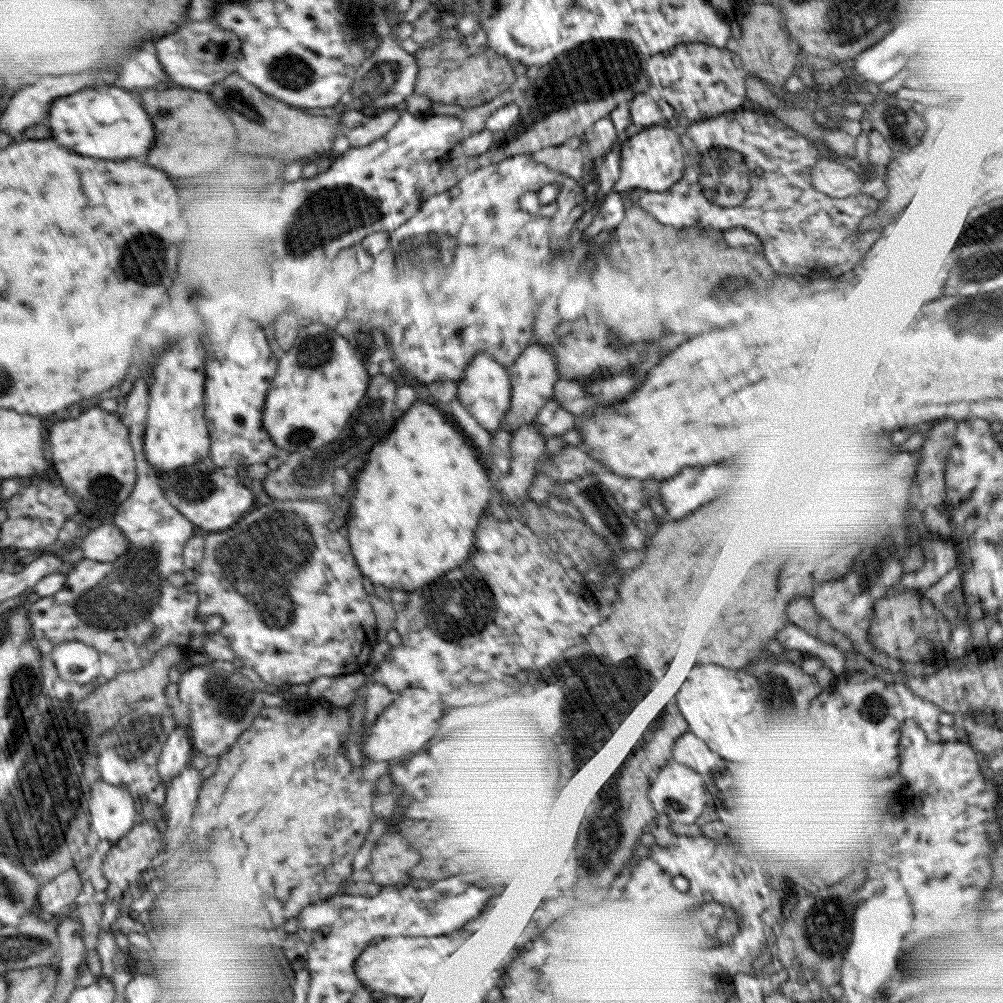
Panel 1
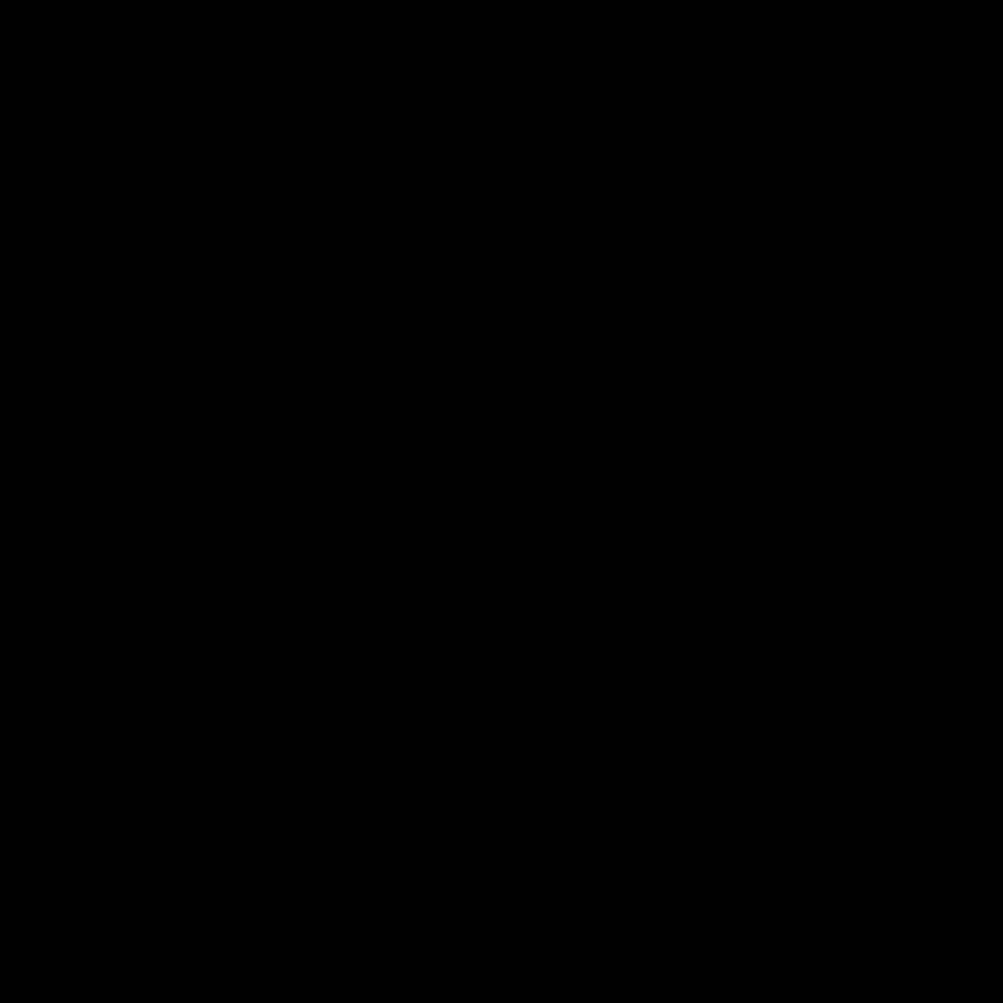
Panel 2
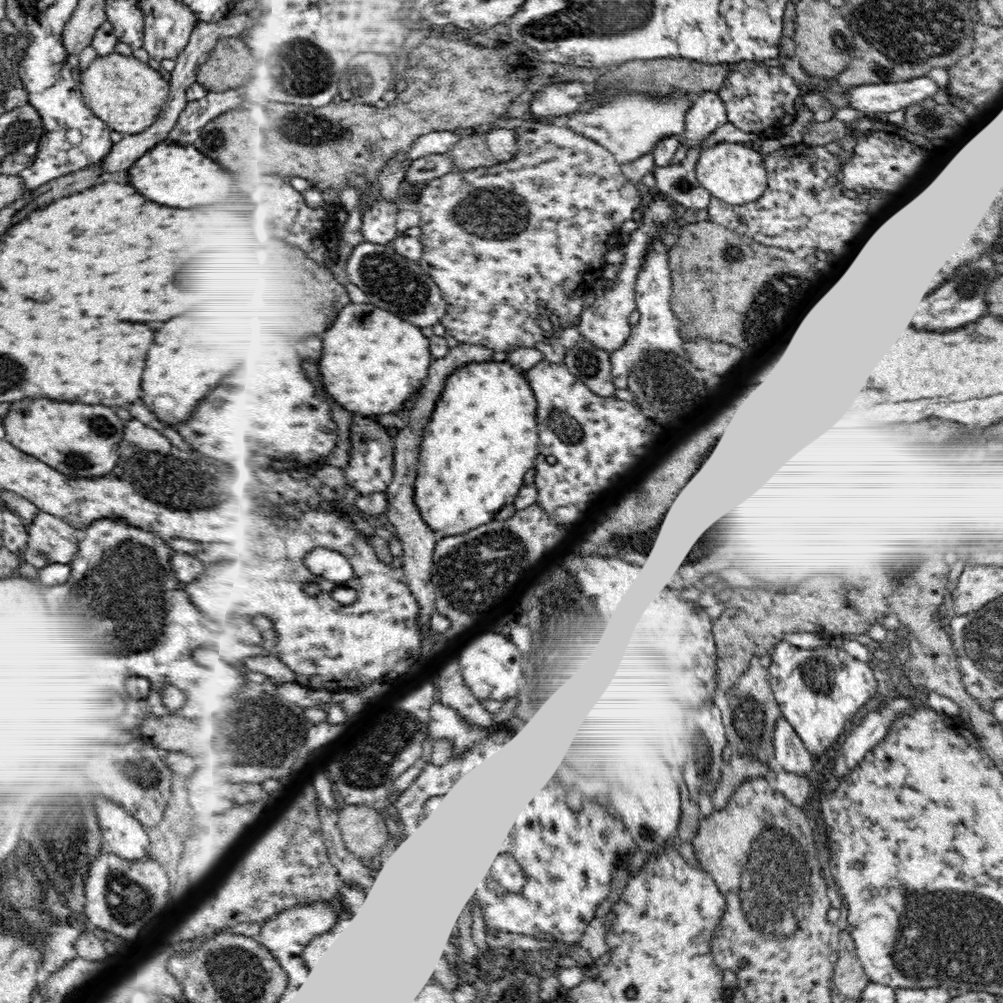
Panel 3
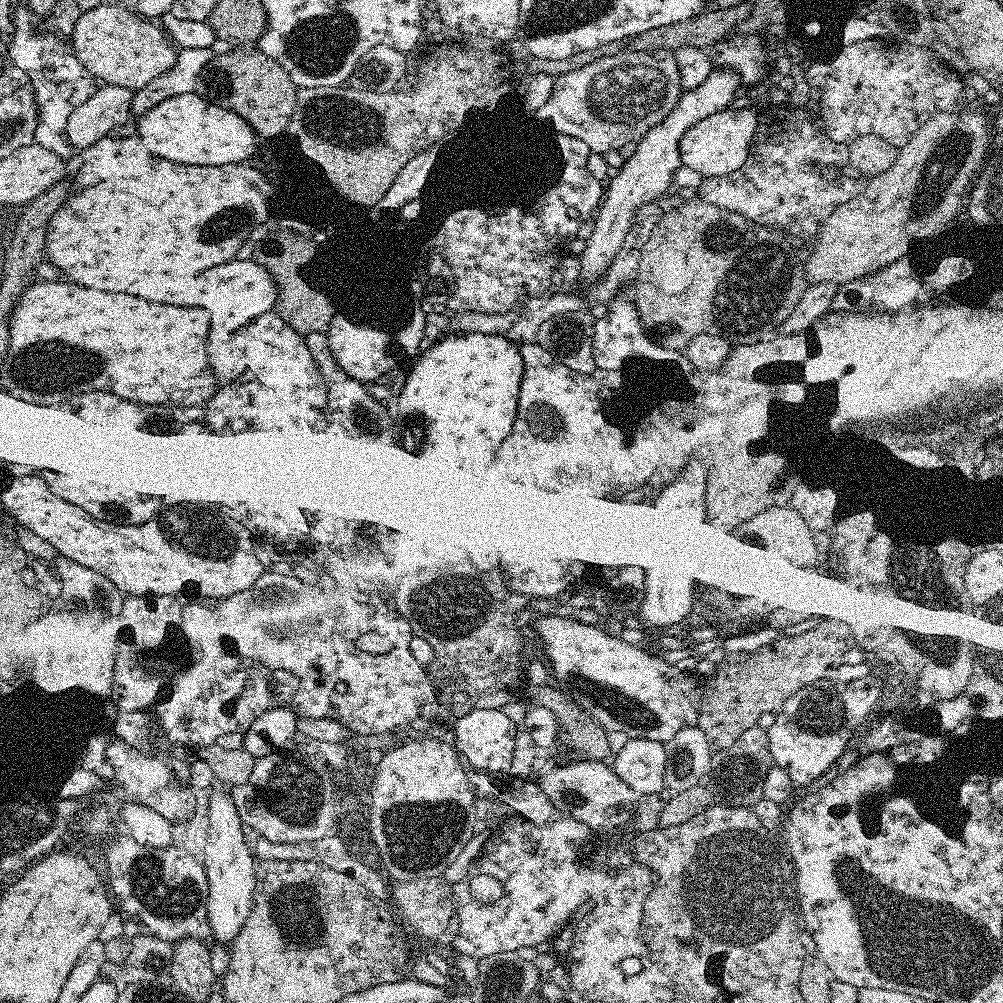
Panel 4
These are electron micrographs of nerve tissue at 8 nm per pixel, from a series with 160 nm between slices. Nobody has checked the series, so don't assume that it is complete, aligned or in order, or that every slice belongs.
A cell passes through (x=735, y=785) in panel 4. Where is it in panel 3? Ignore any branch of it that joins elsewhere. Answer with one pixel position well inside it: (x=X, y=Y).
(x=750, y=720)

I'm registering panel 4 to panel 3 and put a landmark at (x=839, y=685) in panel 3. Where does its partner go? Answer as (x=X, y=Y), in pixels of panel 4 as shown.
(x=843, y=706)

